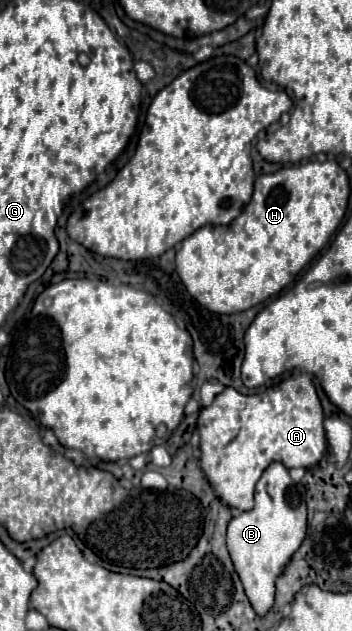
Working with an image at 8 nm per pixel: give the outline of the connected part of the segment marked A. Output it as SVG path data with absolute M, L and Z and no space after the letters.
M294 373L292 377L280 381L278 385L266 389L258 395L242 395L232 387L226 387L210 407L204 407L198 417L198 433L202 435L202 455L200 465L204 463L204 475L214 487L216 495L230 507L240 511L250 511L254 507L254 487L266 467L274 461L282 463L288 469L302 467L312 469L326 455L326 433L324 433L324 413L316 387L306 373Z

